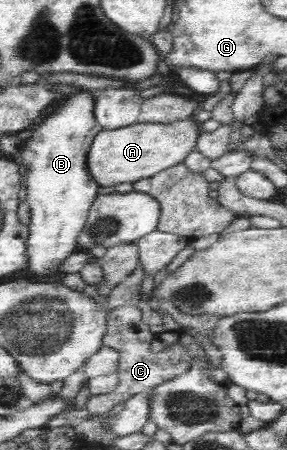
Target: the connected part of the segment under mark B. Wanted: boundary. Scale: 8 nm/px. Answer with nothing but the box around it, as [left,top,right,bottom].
[21,91,103,280]

